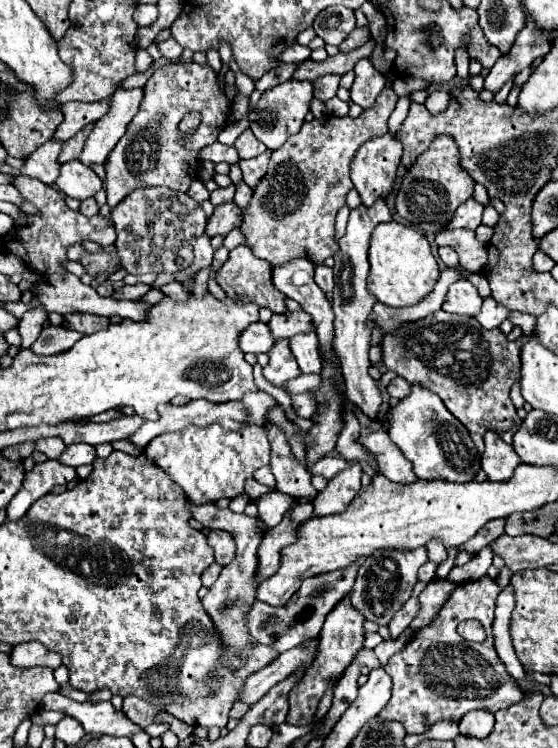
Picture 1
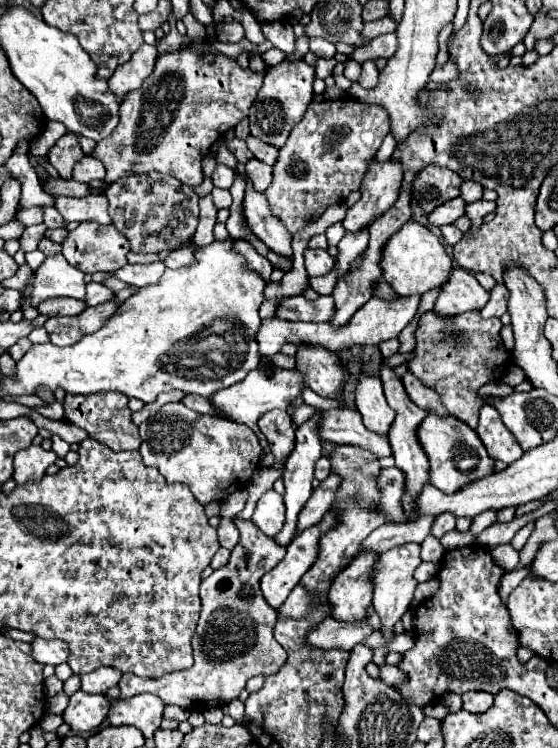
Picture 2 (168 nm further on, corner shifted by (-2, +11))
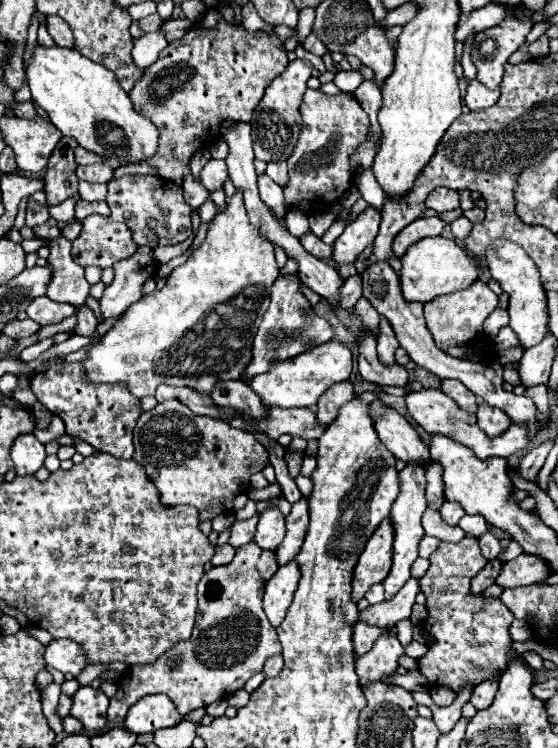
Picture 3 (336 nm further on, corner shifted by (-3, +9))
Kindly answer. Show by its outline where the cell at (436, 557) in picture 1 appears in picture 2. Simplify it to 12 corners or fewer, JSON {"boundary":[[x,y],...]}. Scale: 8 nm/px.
{"boundary":[[449,513],[433,521],[431,535],[441,539],[455,529],[455,517]]}

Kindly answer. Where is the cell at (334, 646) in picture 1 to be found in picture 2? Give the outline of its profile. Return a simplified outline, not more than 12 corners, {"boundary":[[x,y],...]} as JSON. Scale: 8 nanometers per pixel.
{"boundary":[[357,557],[331,583],[333,619],[357,623],[371,605],[371,557]]}

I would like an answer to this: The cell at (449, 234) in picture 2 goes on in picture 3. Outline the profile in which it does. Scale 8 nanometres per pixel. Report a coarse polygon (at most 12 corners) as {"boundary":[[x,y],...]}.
{"boundary":[[462,215],[452,227],[452,235],[458,241],[464,241],[470,231],[472,223]]}

